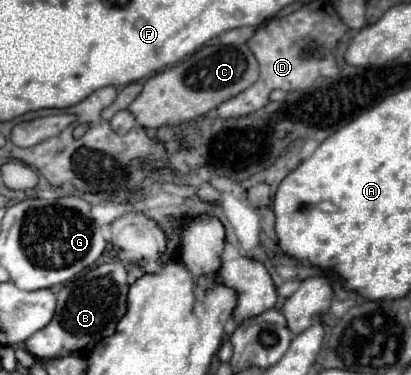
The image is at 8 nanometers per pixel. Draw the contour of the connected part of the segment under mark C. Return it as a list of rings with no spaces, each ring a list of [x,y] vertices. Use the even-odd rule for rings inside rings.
[[[213,43],[185,61],[149,77],[139,97],[129,105],[137,123],[145,129],[159,129],[163,125],[177,127],[199,119],[207,111],[219,107],[227,99],[239,95],[259,77],[259,63],[247,45],[221,45]]]

